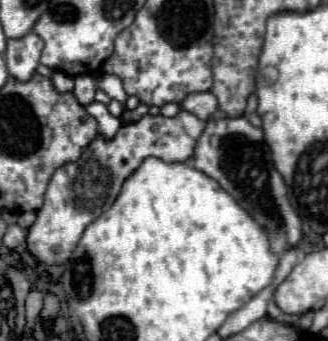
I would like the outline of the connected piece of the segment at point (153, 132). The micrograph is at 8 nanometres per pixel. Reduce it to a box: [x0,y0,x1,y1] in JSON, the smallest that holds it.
[27,112,207,266]

